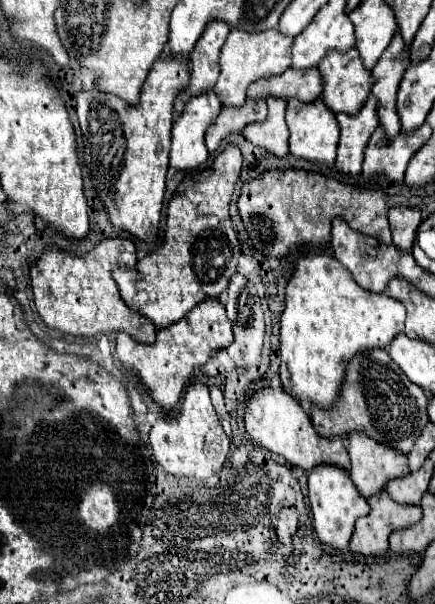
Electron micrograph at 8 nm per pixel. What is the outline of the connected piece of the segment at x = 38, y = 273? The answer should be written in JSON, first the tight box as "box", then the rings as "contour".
{"box":[30,239,156,343],"contour":[[[102,239],[98,247],[84,255],[48,247],[30,267],[34,303],[38,305],[38,313],[44,323],[50,329],[58,329],[70,335],[94,337],[100,333],[112,335],[118,331],[126,331],[140,343],[154,343],[156,327],[148,317],[132,311],[122,301],[118,285],[110,275],[110,271],[120,263],[128,267],[136,265],[136,247],[128,239]]]}

